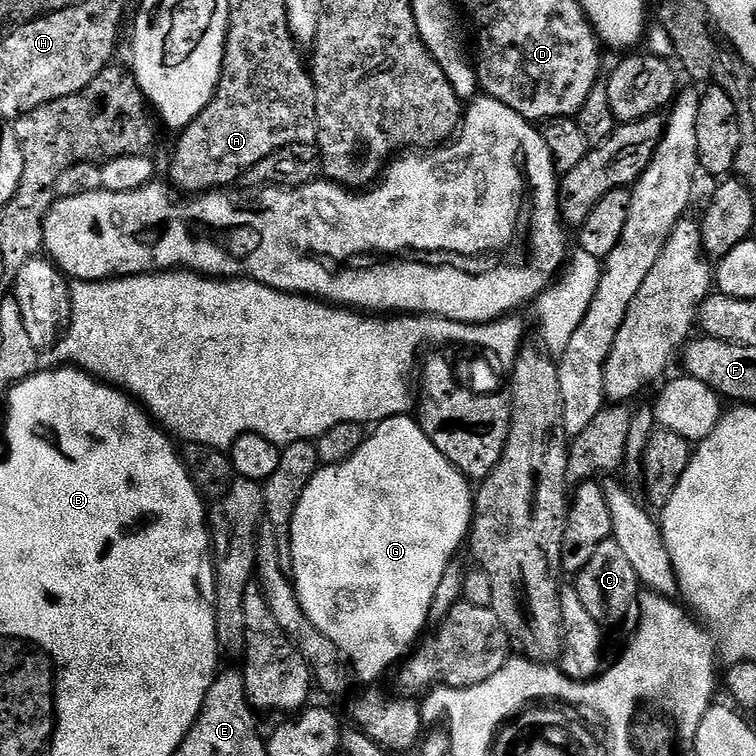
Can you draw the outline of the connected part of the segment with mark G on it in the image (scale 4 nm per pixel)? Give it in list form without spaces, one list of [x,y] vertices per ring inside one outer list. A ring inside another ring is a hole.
[[[405,414],[382,420],[375,425],[373,432],[376,433],[373,436],[371,433],[365,439],[358,454],[354,454],[354,458],[341,464],[330,464],[318,469],[314,478],[306,486],[298,502],[298,510],[294,510],[294,518],[290,525],[292,531],[290,575],[296,585],[298,598],[302,602],[302,610],[306,610],[306,618],[310,618],[310,622],[314,622],[314,626],[318,626],[318,630],[322,630],[322,634],[326,634],[326,638],[330,638],[330,642],[338,646],[338,650],[350,665],[355,679],[357,676],[364,684],[372,684],[375,680],[382,679],[387,674],[388,668],[395,669],[413,651],[417,641],[425,635],[430,624],[431,604],[438,591],[438,584],[446,573],[448,564],[457,555],[455,552],[463,544],[465,547],[472,531],[474,515],[474,488],[468,477],[463,476],[447,458],[440,455],[438,446],[430,442],[430,438],[420,429],[419,423],[411,415]]]

